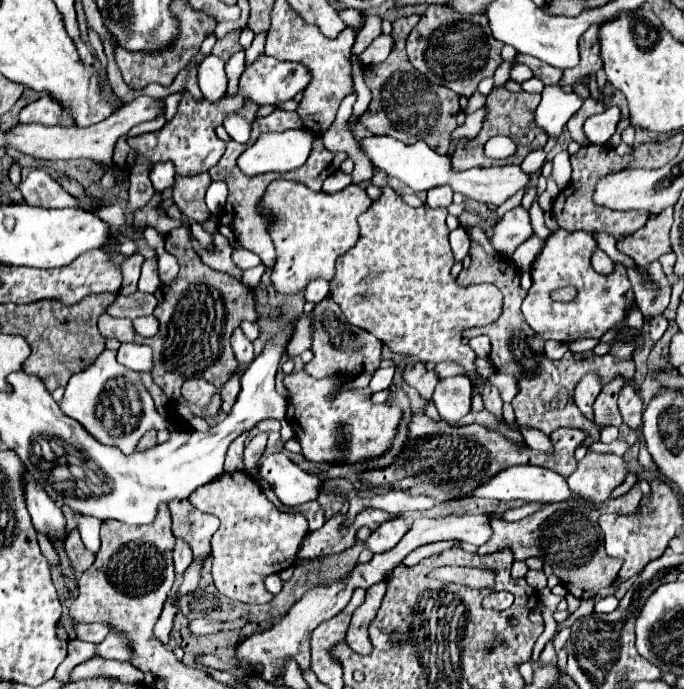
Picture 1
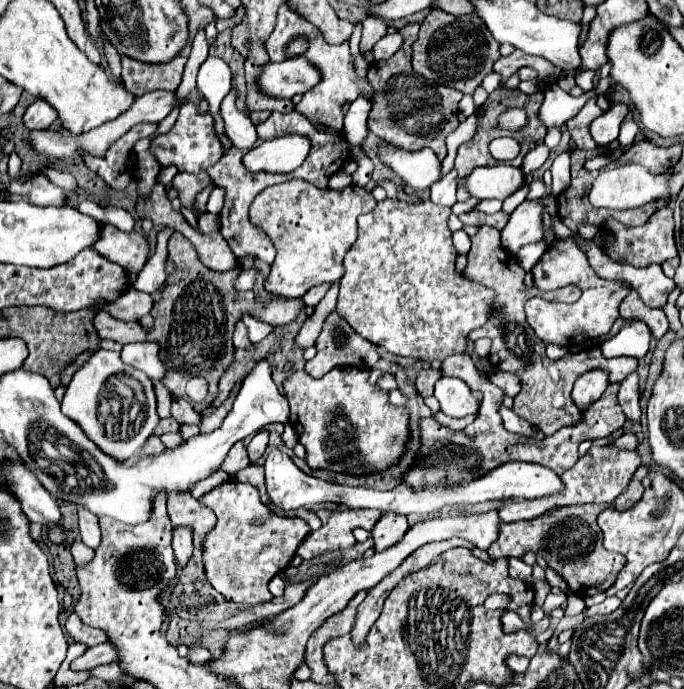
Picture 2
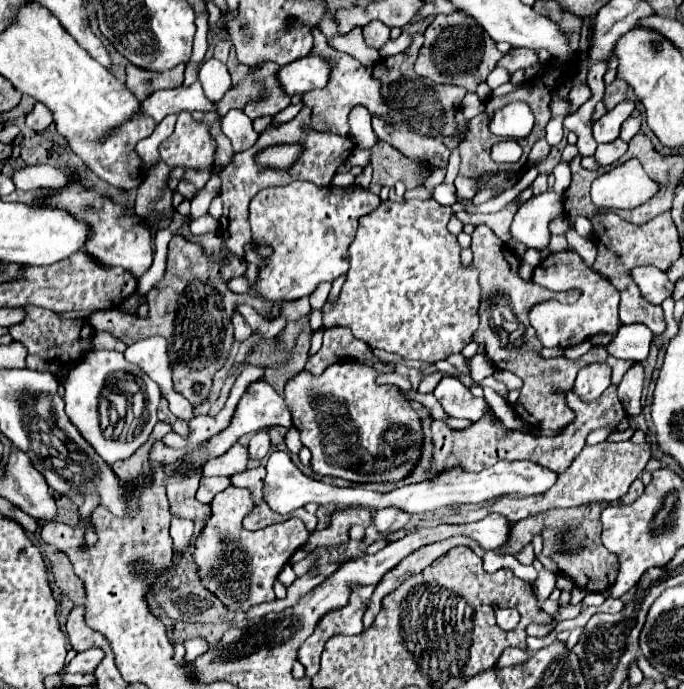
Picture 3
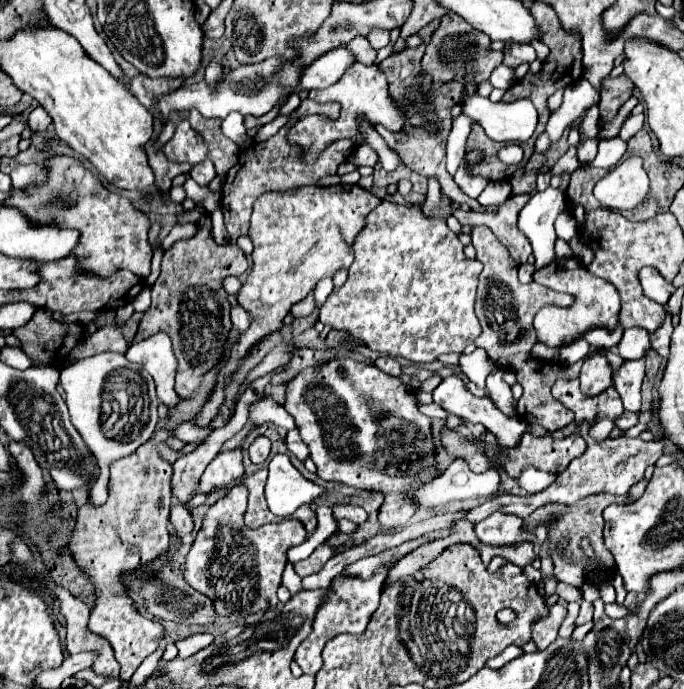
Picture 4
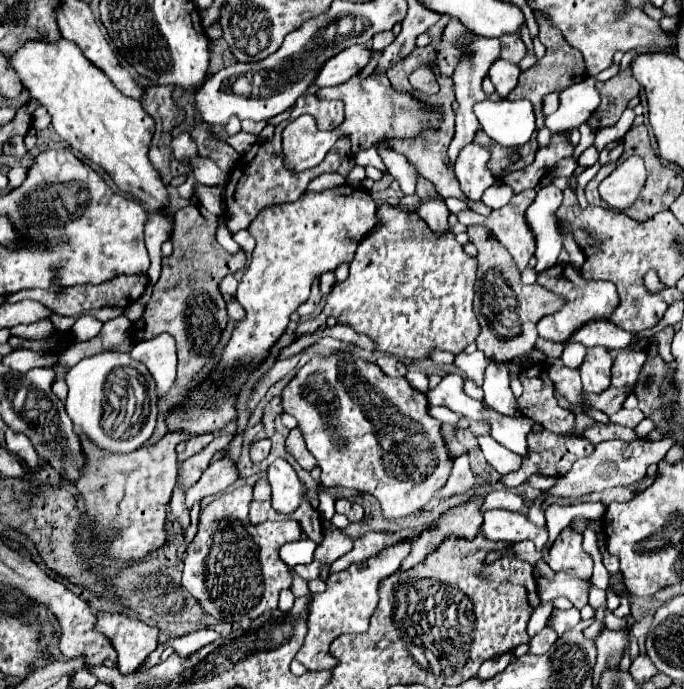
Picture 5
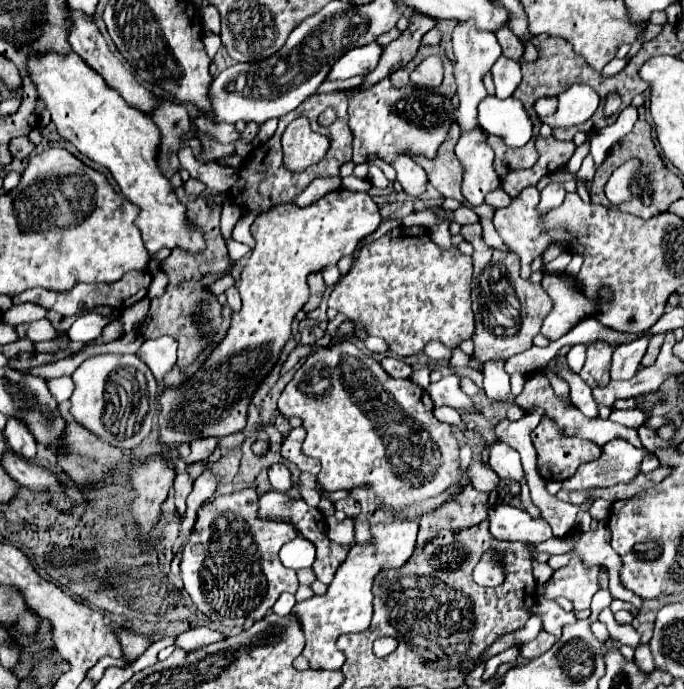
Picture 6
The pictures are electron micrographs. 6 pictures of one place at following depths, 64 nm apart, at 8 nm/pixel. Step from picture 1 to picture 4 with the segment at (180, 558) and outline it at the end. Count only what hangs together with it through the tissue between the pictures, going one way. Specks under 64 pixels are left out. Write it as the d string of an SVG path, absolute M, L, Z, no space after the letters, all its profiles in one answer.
M174 504L170 510L170 522L174 526L174 536L178 540L184 538L184 534L192 532L192 516L186 508L180 508L180 504Z

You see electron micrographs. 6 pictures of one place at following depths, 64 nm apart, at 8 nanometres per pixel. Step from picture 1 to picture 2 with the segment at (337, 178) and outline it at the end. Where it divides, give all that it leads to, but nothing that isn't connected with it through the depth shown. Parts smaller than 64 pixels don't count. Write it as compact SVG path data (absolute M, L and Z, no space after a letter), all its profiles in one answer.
M340 170L340 172L336 172L336 174L330 178L328 188L330 188L330 190L342 190L342 188L346 188L346 186L350 186L350 184L352 184L352 178Z

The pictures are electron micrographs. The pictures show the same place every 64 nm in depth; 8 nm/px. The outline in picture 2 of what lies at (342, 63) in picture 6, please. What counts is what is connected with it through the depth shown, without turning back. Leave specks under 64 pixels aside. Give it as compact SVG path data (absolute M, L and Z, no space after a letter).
M290 58L284 62L266 62L258 68L256 86L258 92L270 98L292 98L294 94L304 94L316 86L320 74L308 60Z

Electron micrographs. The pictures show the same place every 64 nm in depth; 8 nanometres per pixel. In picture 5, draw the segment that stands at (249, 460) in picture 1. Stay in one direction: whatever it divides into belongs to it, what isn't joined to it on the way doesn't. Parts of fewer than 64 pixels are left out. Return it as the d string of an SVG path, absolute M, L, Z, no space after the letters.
M268 438L252 442L252 446L250 446L250 458L252 458L254 464L260 464L268 454L270 454L270 440Z

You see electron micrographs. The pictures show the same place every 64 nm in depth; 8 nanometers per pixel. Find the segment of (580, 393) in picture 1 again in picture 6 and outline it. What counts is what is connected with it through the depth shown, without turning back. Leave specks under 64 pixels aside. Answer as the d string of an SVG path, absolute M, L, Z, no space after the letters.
M594 342L588 346L584 368L580 370L580 378L590 388L604 388L610 382L610 360L612 360L612 346L604 342Z

